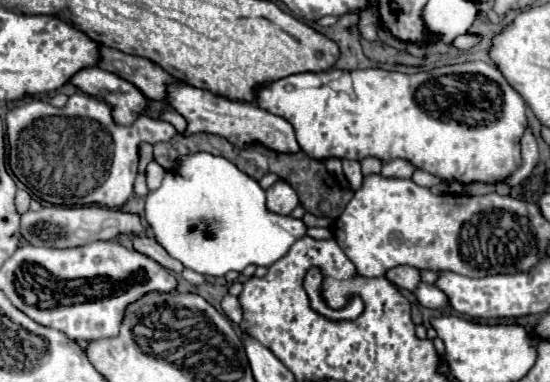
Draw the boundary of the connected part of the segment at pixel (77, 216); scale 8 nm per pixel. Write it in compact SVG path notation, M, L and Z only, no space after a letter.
M100 205L86 207L42 207L40 211L26 211L22 217L22 237L40 247L78 247L94 241L112 241L116 235L142 233L138 215L122 213L118 209L108 209Z

